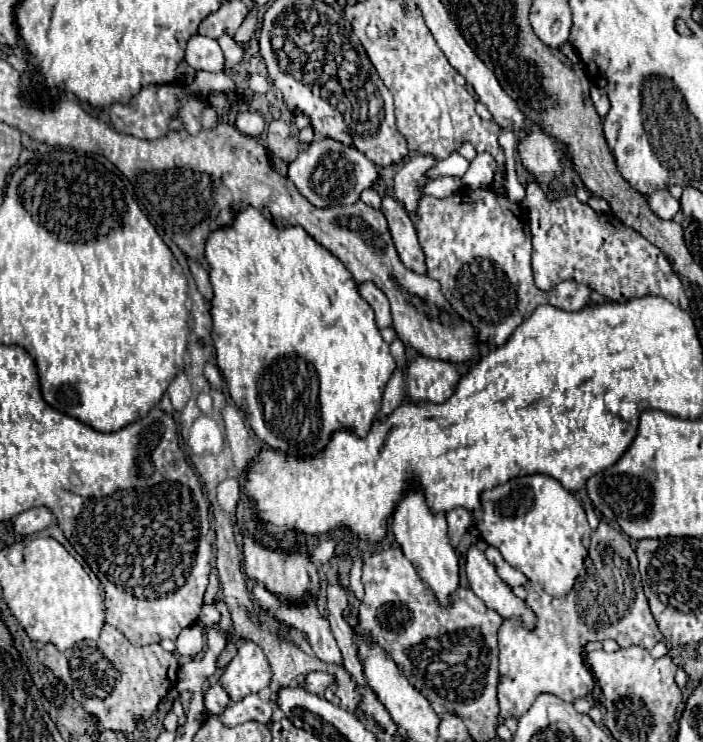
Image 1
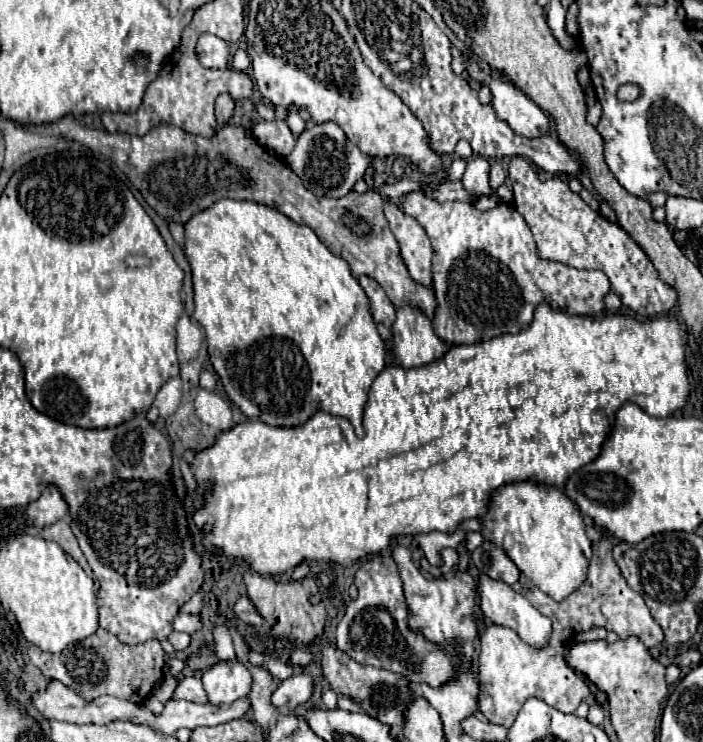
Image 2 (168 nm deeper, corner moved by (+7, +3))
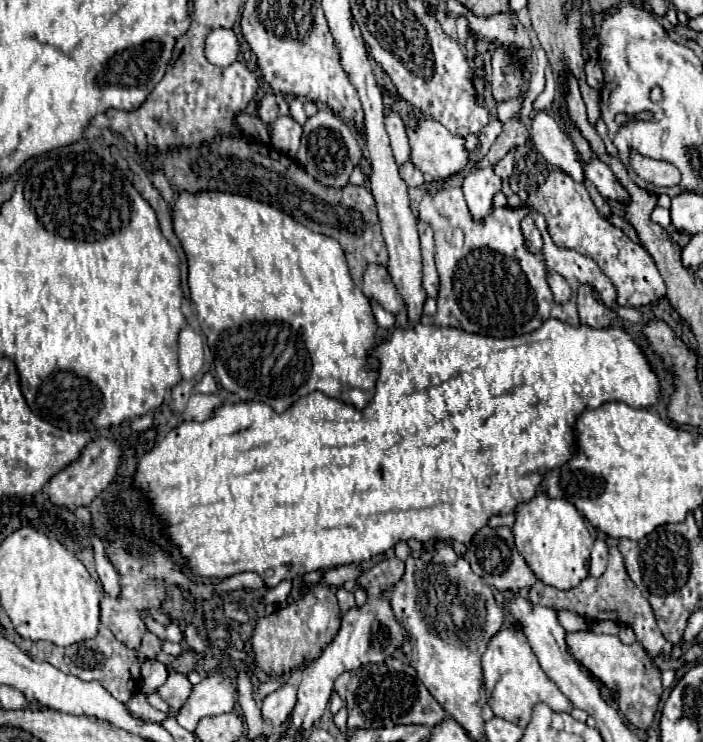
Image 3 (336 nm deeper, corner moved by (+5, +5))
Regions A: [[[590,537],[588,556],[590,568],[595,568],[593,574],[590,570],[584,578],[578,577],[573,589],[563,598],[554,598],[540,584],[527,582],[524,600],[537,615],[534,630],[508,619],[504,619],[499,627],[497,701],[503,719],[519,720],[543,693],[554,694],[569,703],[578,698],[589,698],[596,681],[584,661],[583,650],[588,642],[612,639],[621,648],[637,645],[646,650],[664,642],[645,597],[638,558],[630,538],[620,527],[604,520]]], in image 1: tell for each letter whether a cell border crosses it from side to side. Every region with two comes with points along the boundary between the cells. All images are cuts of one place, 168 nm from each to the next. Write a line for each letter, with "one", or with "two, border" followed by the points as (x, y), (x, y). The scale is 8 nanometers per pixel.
A: one

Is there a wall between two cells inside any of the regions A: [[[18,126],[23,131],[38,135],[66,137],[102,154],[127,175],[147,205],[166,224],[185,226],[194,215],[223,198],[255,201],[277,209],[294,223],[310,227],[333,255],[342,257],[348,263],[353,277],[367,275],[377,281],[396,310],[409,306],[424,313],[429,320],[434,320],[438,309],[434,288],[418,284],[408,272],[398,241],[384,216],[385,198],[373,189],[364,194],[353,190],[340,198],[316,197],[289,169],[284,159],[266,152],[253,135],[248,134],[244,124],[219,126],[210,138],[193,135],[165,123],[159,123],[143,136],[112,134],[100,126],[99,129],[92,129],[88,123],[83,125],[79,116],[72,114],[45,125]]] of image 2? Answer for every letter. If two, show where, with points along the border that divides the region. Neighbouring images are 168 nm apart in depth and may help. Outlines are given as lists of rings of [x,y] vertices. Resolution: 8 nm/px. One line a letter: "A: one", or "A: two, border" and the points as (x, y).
A: one

